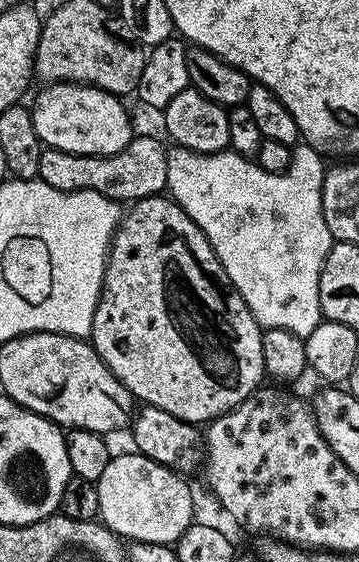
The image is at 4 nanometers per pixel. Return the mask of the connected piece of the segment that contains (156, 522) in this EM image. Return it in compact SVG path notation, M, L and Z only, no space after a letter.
M129 451L111 456L97 487L100 491L98 517L107 530L127 537L127 542L173 546L195 520L194 497L186 486L187 478L167 465Z

